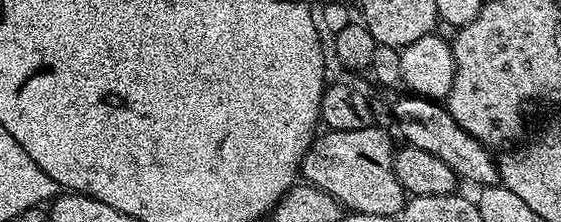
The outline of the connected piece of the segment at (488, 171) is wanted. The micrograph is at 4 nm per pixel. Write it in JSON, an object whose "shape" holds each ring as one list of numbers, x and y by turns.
{"shape":[[413,93,407,95,406,99,401,99,398,103,396,101,393,107,395,127,396,130,401,130,401,135,405,138,404,142,408,146,424,149,426,153,435,153,435,157,439,157,439,161,447,161,447,165,451,165,451,169,456,173,458,180,465,182,466,179,467,182,477,183,476,185,481,187,494,186,499,179,497,173,498,160,495,158,494,152,481,144,475,137,471,137,471,133,467,133,467,129,463,129,459,125,459,121,455,121,455,117,451,117,448,106,429,98,418,97]]}

